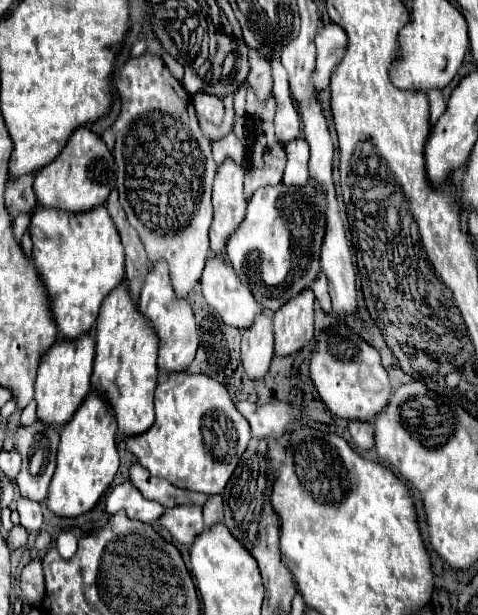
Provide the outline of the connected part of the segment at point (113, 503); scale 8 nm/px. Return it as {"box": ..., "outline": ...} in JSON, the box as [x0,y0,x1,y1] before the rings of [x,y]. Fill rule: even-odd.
{"box":[105,482,165,522],"outline":[[[131,482],[117,484],[107,494],[105,506],[107,506],[109,514],[125,512],[129,518],[135,518],[135,520],[141,520],[141,522],[155,522],[165,512],[161,504],[145,500],[141,496],[141,492]]]}

